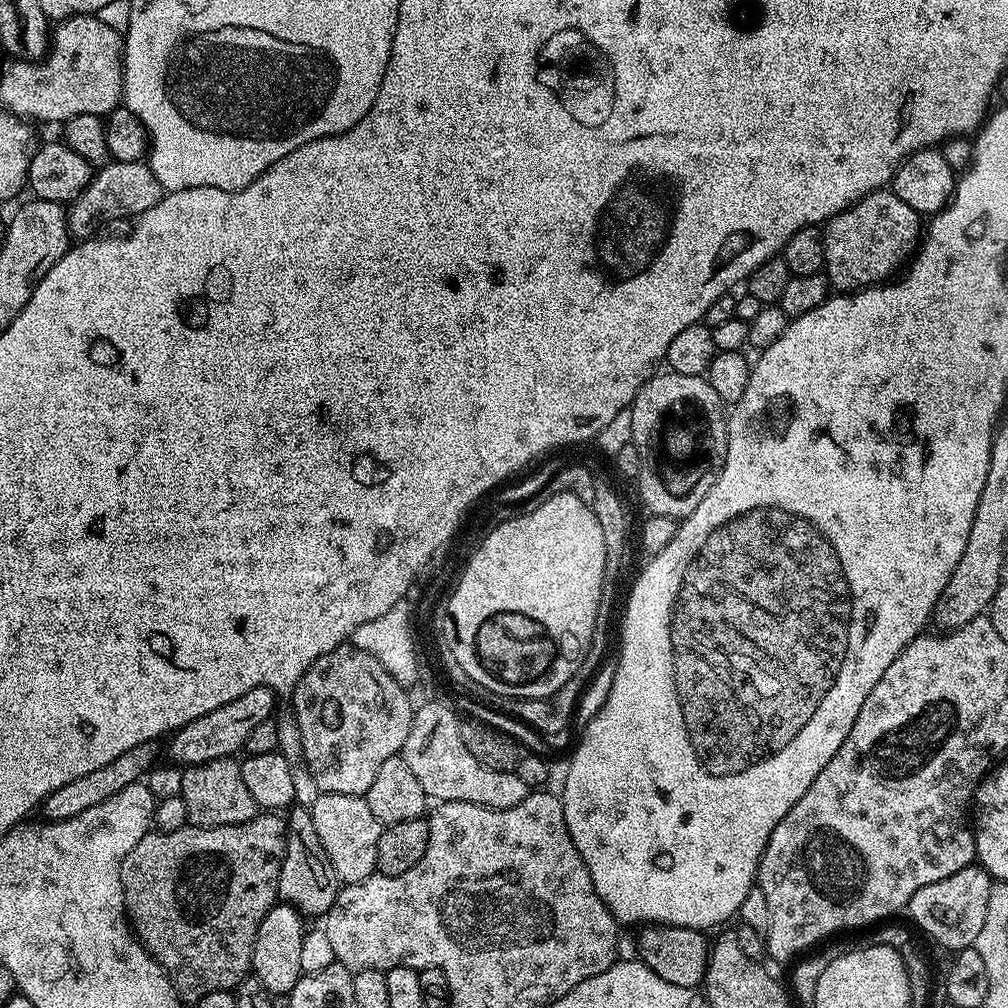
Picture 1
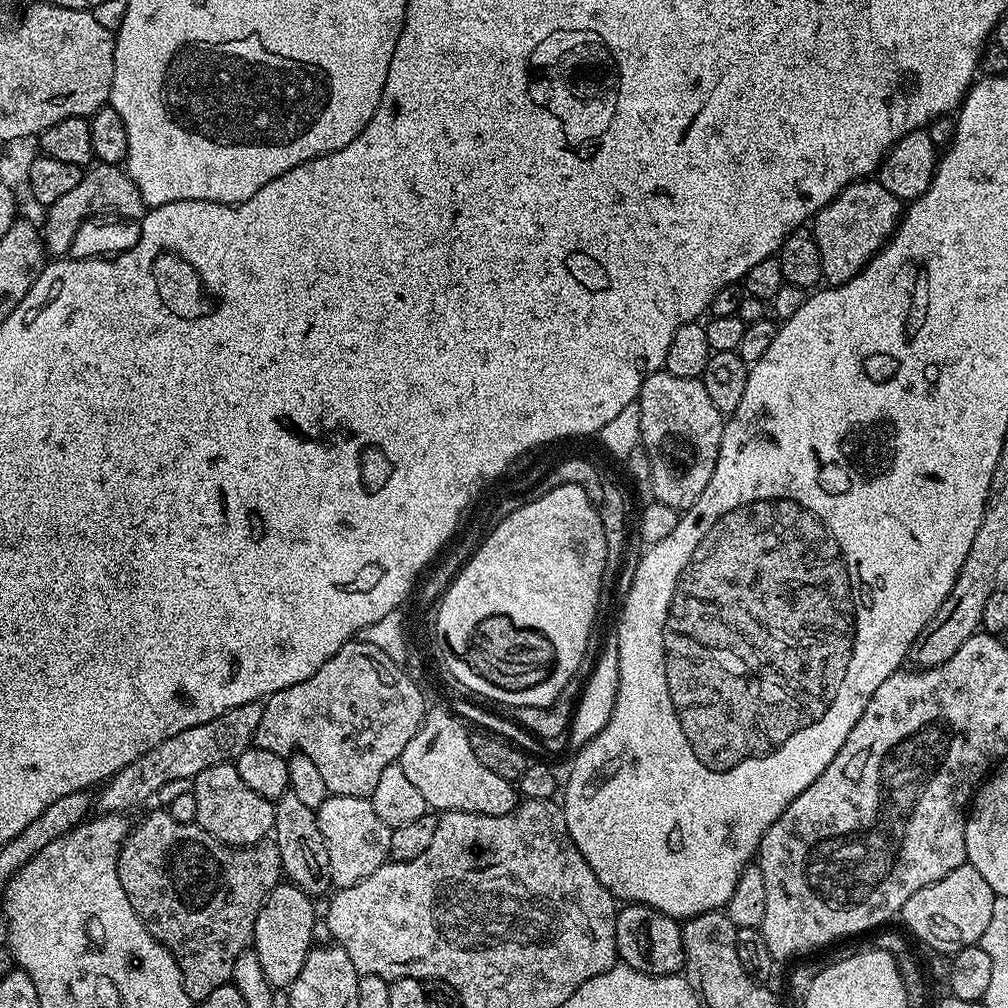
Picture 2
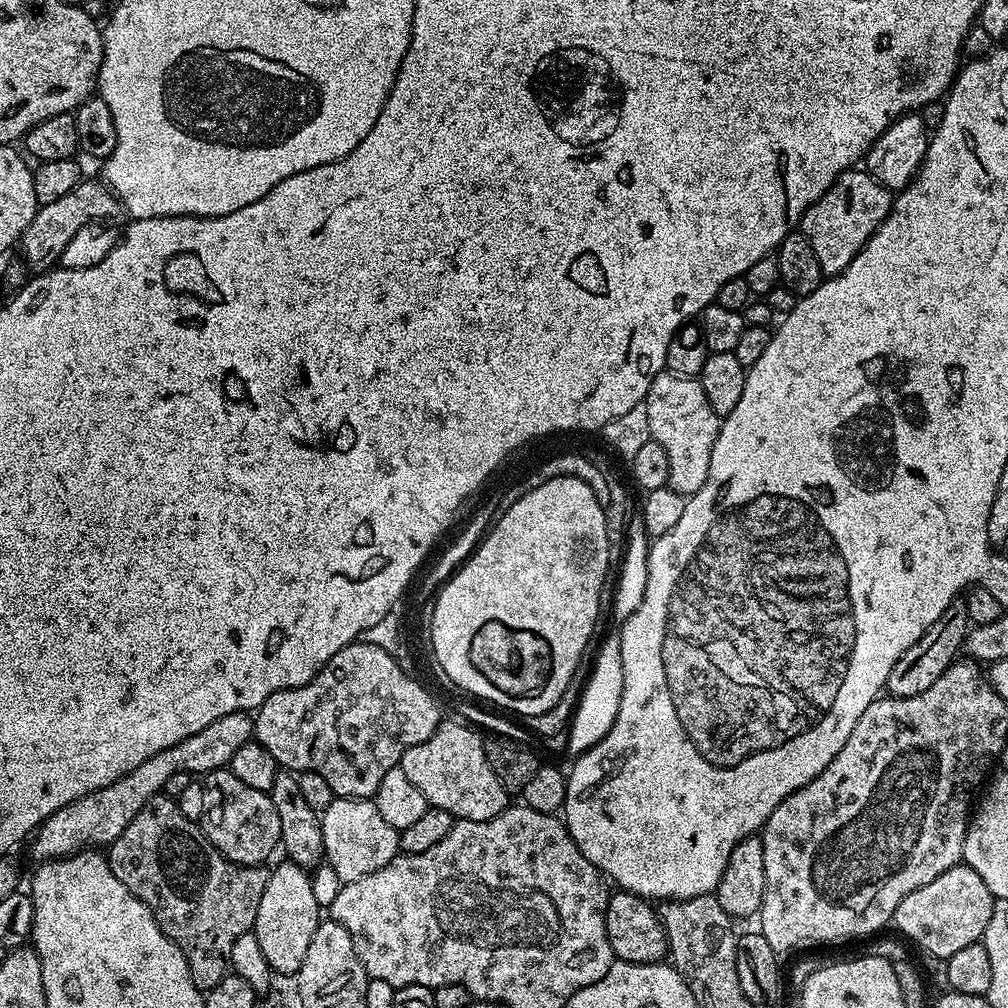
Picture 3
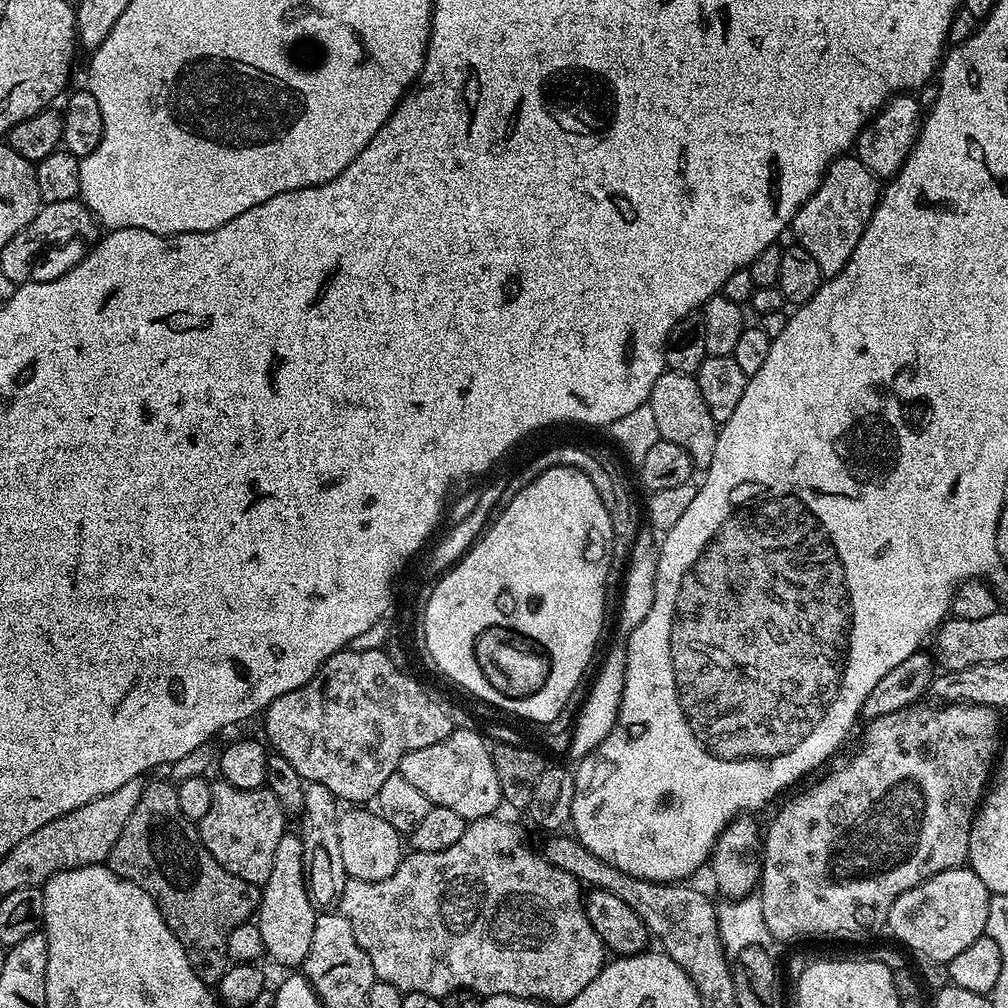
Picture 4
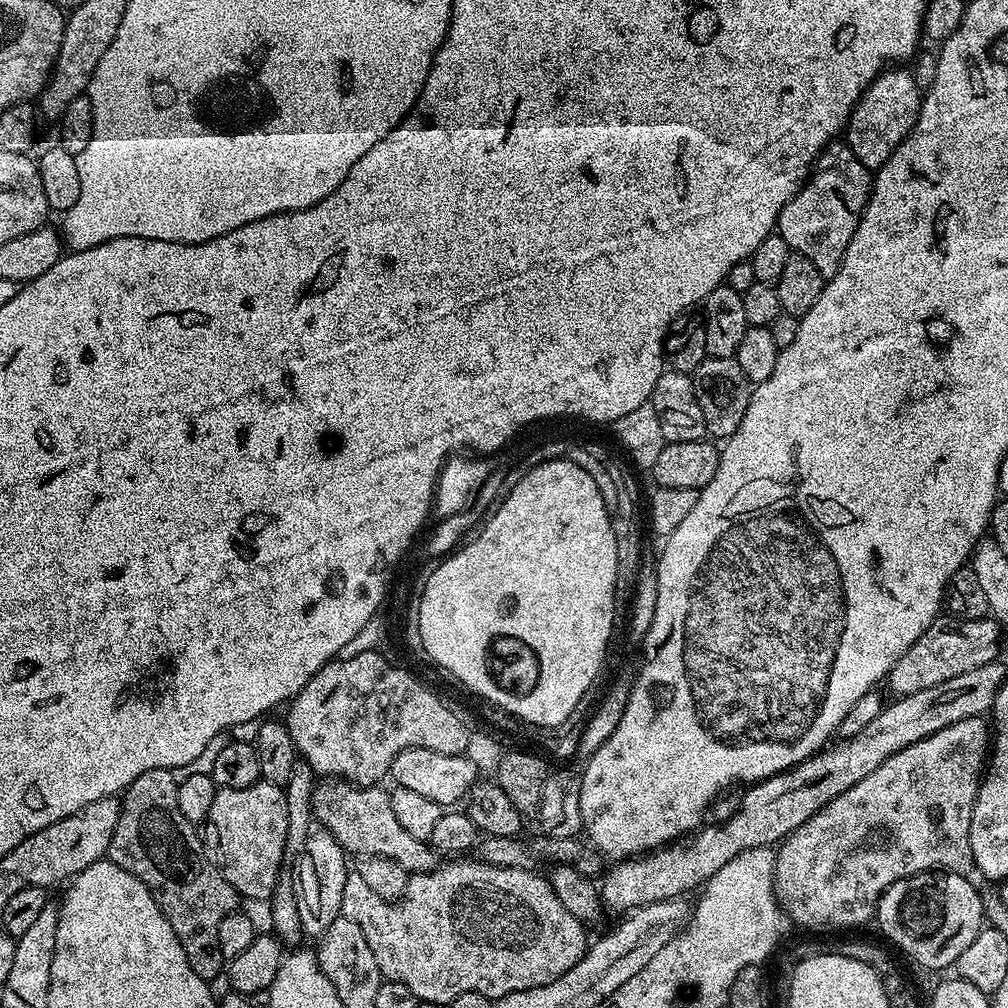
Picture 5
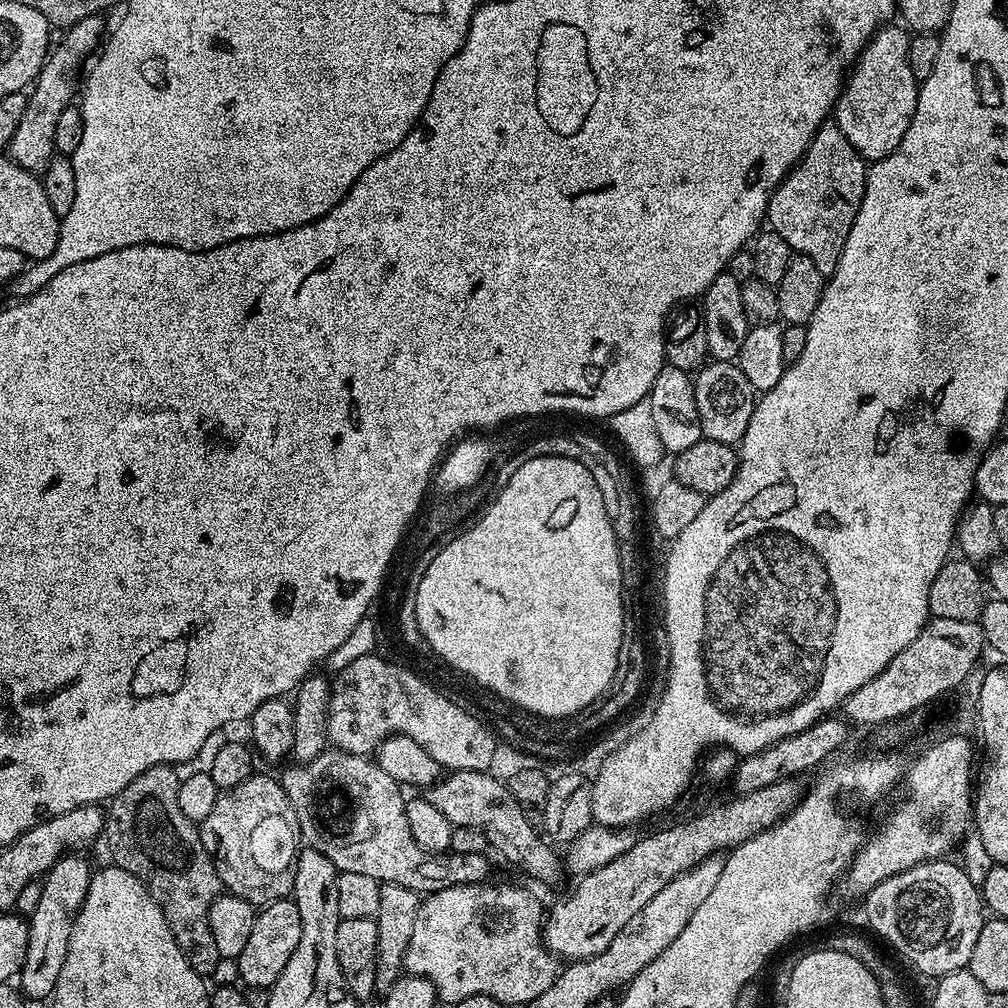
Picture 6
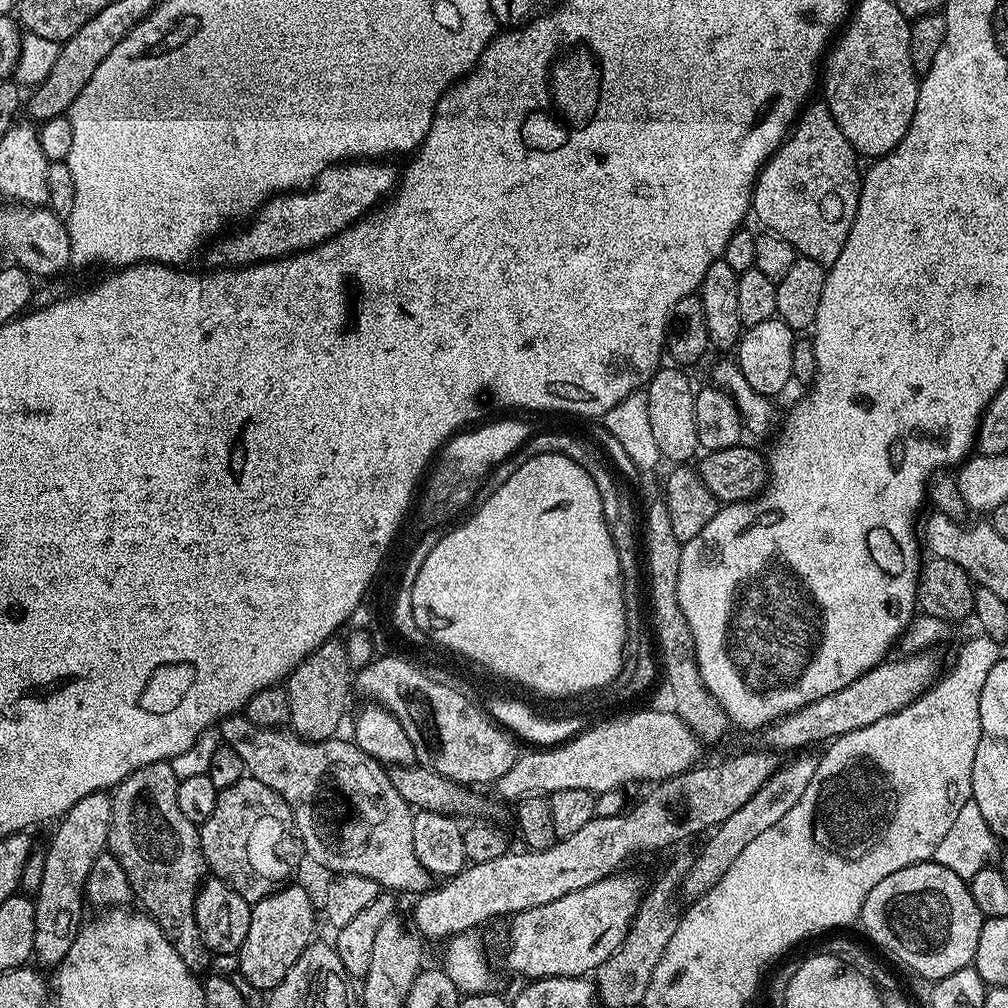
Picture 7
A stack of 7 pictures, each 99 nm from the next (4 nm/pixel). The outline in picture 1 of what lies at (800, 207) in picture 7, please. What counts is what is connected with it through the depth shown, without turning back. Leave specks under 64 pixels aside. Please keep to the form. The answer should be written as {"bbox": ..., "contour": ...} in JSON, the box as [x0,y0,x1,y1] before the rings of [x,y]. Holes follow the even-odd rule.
{"bbox":[822,190,922,294],"contour":[[[881,190],[866,194],[856,204],[851,204],[846,210],[839,212],[823,225],[822,231],[824,233],[823,275],[837,293],[851,294],[862,288],[885,283],[905,267],[906,261],[915,253],[922,239],[922,217],[920,213],[910,210],[910,206],[906,206],[906,202],[898,198],[898,194],[890,190]]]}

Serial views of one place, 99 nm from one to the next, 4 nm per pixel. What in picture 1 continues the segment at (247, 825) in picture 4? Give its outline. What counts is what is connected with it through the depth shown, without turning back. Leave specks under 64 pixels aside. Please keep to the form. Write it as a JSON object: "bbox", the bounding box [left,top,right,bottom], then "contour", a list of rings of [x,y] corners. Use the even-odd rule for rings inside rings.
{"bbox":[179,756,258,828],"contour":[[[223,756],[214,762],[185,767],[183,773],[182,790],[179,795],[186,802],[189,825],[198,828],[217,828],[245,824],[258,815],[254,797],[242,782],[239,759]]]}

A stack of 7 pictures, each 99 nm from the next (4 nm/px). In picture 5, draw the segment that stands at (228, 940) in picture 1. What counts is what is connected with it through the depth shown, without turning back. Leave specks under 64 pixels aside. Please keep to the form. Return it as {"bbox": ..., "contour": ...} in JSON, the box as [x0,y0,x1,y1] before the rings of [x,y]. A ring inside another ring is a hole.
{"bbox":[107,768,241,982],"contour":[[[171,768],[146,770],[141,774],[122,796],[122,811],[118,818],[118,826],[114,826],[114,838],[110,838],[107,859],[114,861],[122,870],[134,874],[146,890],[158,902],[162,914],[170,922],[178,942],[182,942],[182,950],[186,950],[186,958],[190,966],[194,966],[194,974],[198,978],[212,982],[216,975],[223,973],[226,961],[218,942],[218,926],[227,916],[241,907],[240,893],[222,878],[222,874],[210,862],[208,852],[197,825],[182,818],[182,810],[178,810],[178,790],[176,780],[172,777]]]}

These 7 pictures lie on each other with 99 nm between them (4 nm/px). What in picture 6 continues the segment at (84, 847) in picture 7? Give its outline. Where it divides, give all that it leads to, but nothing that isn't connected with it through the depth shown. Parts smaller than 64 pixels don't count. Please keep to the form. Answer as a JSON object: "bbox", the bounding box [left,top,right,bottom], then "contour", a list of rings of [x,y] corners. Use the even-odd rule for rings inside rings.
{"bbox":[18,855,93,1001],"contour":[[[83,855],[61,856],[40,880],[42,895],[32,915],[27,917],[26,962],[22,962],[22,970],[18,977],[18,987],[29,1001],[47,1001],[56,988],[58,974],[62,974],[62,962],[66,962],[66,950],[70,946],[72,921],[80,913],[86,890],[92,881],[93,869],[88,868],[87,862],[80,856]]]}

